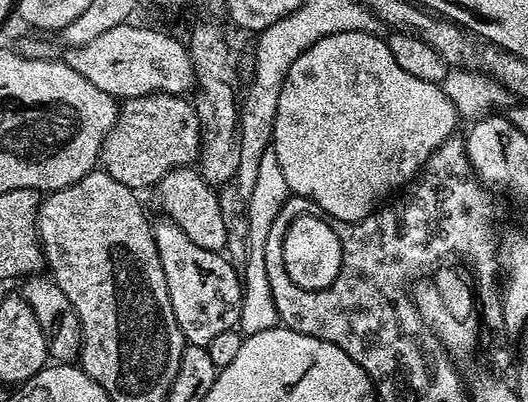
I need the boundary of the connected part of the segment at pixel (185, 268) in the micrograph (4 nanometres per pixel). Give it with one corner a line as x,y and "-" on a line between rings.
159,219
154,222
155,242
165,271
165,283
169,287
169,303
173,303
173,315
177,315
177,327
181,327
184,342
189,345
207,346
221,331
229,331
239,324
241,303
243,302
243,282
241,273
227,260
222,252
205,247
197,247
181,227
172,221

